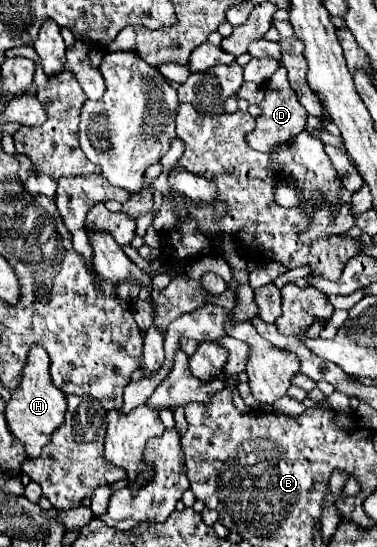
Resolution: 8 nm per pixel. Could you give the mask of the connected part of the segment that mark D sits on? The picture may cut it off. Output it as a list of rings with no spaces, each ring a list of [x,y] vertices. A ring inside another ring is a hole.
[[[279,67],[273,77],[269,81],[263,83],[263,91],[265,91],[265,97],[263,101],[259,103],[261,107],[261,115],[257,117],[257,127],[247,135],[247,143],[261,151],[261,153],[271,153],[273,149],[277,149],[279,145],[283,143],[291,143],[293,137],[297,137],[305,125],[307,125],[307,111],[305,107],[297,101],[295,97],[295,91],[291,89],[289,81],[287,81],[287,71],[283,67]]]

